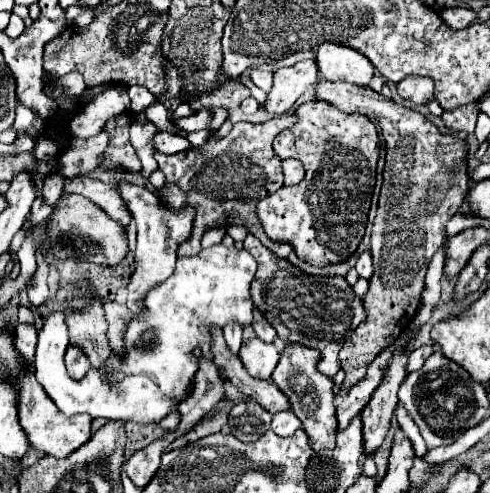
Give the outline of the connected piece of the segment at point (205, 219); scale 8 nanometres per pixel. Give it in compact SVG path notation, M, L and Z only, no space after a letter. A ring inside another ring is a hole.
M289 113L285 117L273 117L265 123L237 123L233 125L231 133L223 139L207 139L203 147L181 151L175 155L165 155L155 151L155 159L159 169L165 173L167 183L165 189L159 191L161 199L173 207L181 209L185 205L193 205L197 209L197 217L193 221L193 235L187 243L183 243L177 255L197 255L201 251L201 235L209 227L229 227L229 225L245 225L249 233L253 233L265 247L269 247L277 257L287 257L293 247L285 243L271 241L259 219L257 219L257 203L279 187L283 187L283 173L281 173L281 159L273 153L273 139L283 131L297 123L297 115Z

